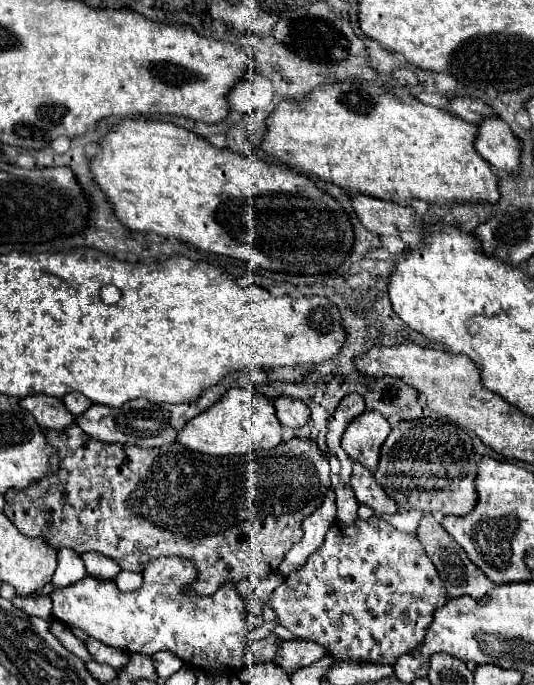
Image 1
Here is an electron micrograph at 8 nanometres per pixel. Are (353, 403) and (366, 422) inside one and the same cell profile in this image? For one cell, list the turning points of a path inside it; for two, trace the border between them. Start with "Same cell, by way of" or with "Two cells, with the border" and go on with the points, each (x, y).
Two cells, with the border (354, 462), (341, 447), (340, 440), (349, 423), (366, 410)

